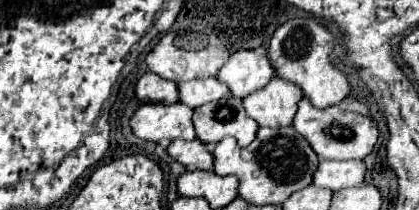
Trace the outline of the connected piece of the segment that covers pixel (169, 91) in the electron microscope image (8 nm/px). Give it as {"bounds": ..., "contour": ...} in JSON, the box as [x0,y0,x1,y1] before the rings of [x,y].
{"bounds":[135,73,177,103],"contour":[[[145,73],[135,85],[135,99],[141,103],[177,103],[177,85],[159,75]]]}

